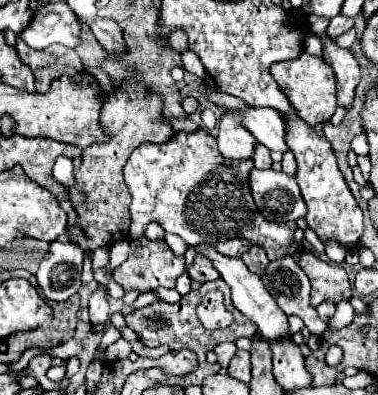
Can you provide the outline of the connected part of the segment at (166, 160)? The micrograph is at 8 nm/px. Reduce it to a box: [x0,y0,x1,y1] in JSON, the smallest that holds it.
[125,129,353,307]

